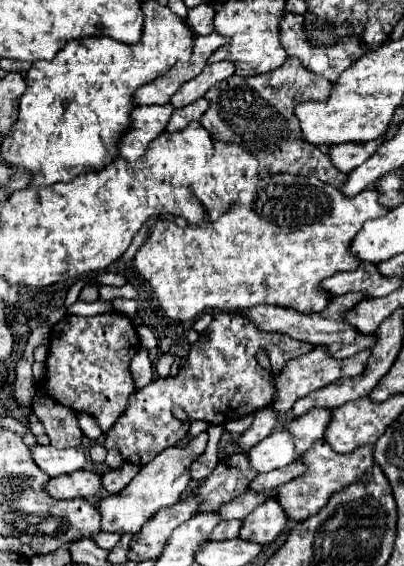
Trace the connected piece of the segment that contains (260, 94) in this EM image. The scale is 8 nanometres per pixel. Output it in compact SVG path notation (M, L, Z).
M288 57L282 67L264 75L232 75L230 79L214 85L204 95L210 101L210 107L202 115L200 123L216 141L238 143L240 147L246 147L246 151L250 151L258 159L260 175L292 173L318 177L326 183L332 183L334 187L342 187L346 183L346 175L330 163L330 157L324 155L318 145L306 143L302 139L300 121L294 115L296 103L326 101L330 97L330 91L332 83L326 77L304 69L300 59Z

